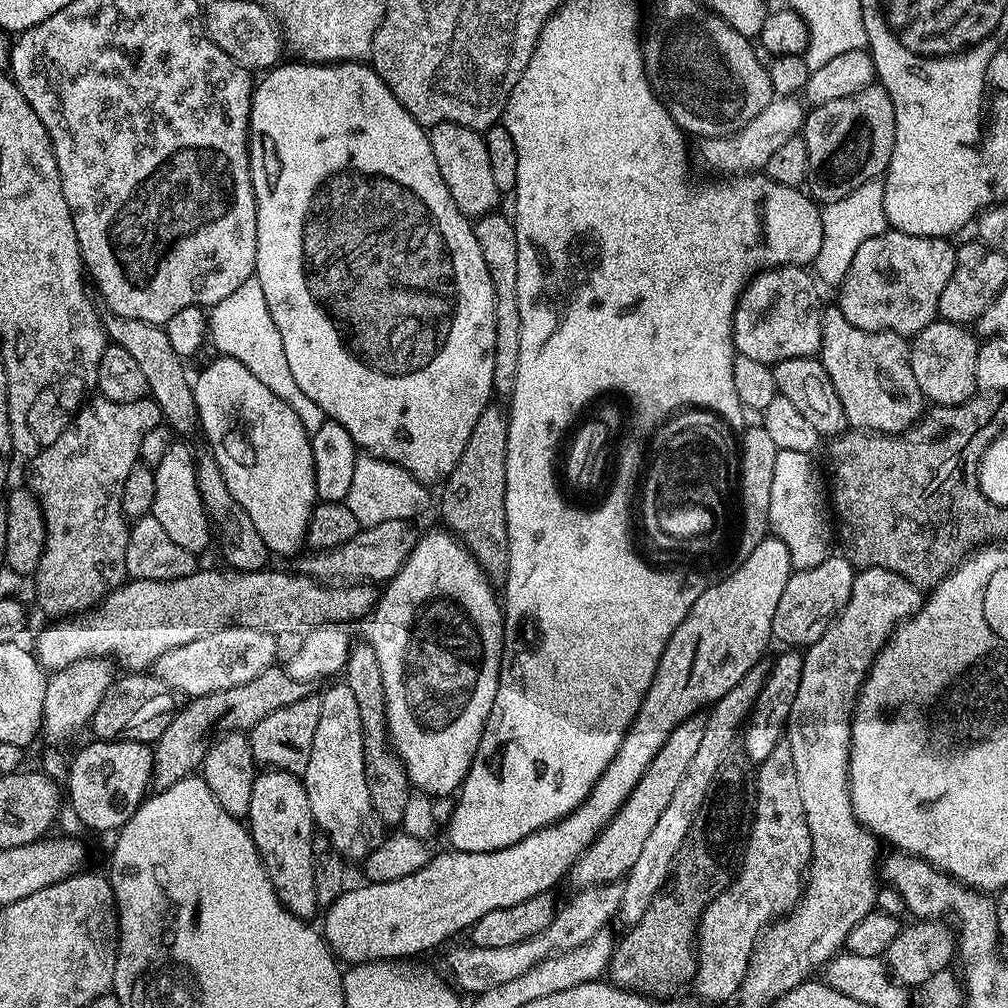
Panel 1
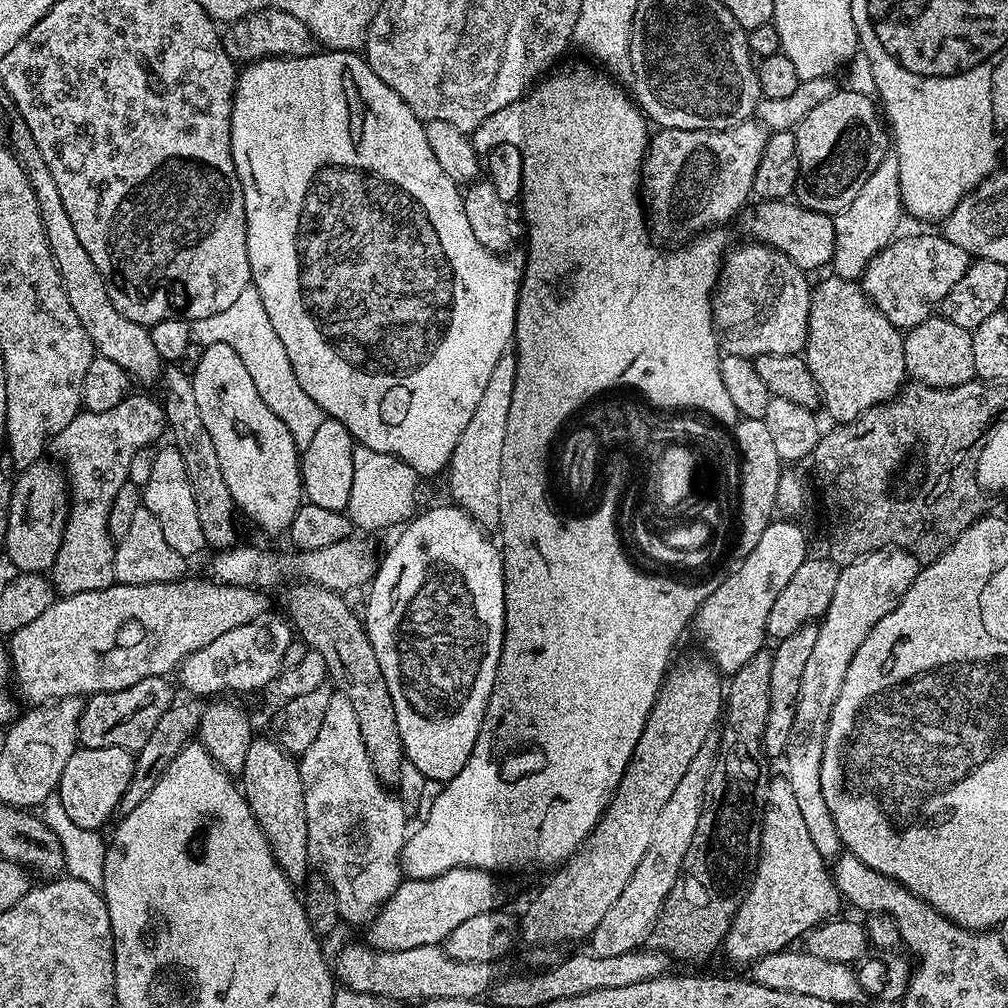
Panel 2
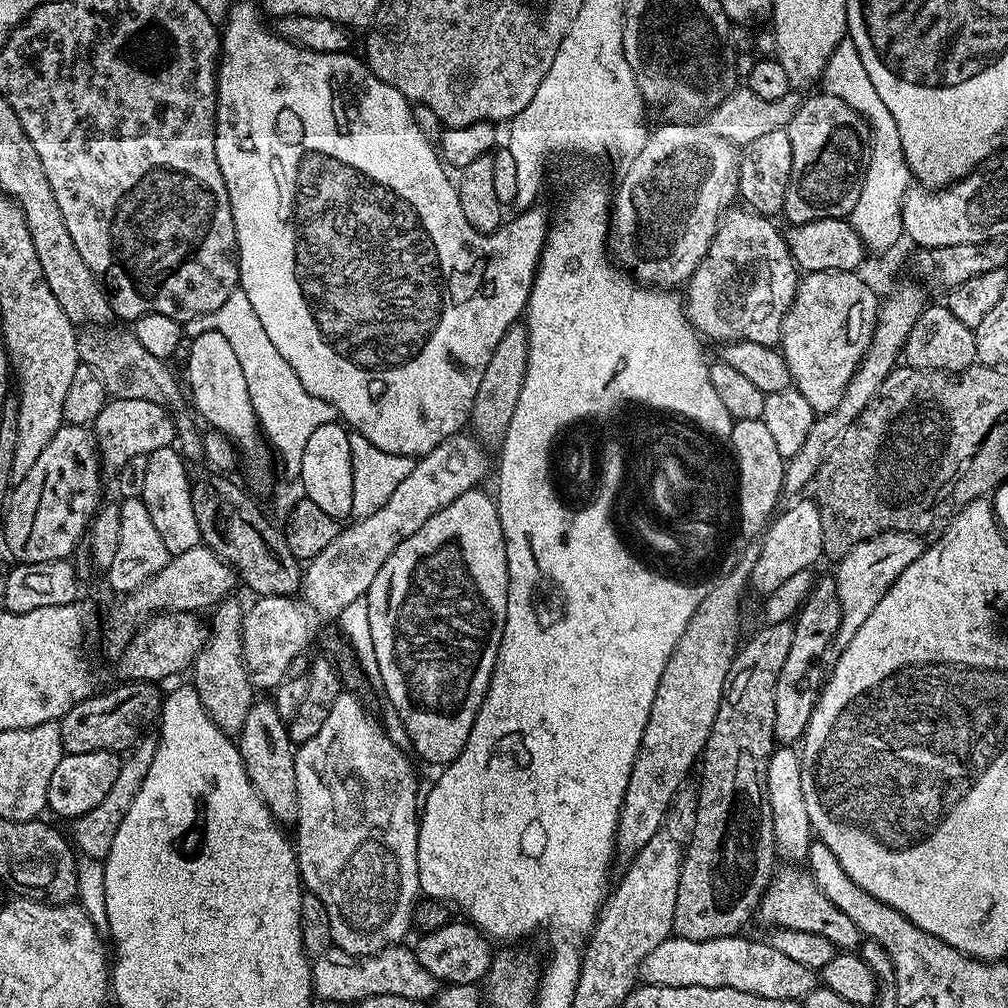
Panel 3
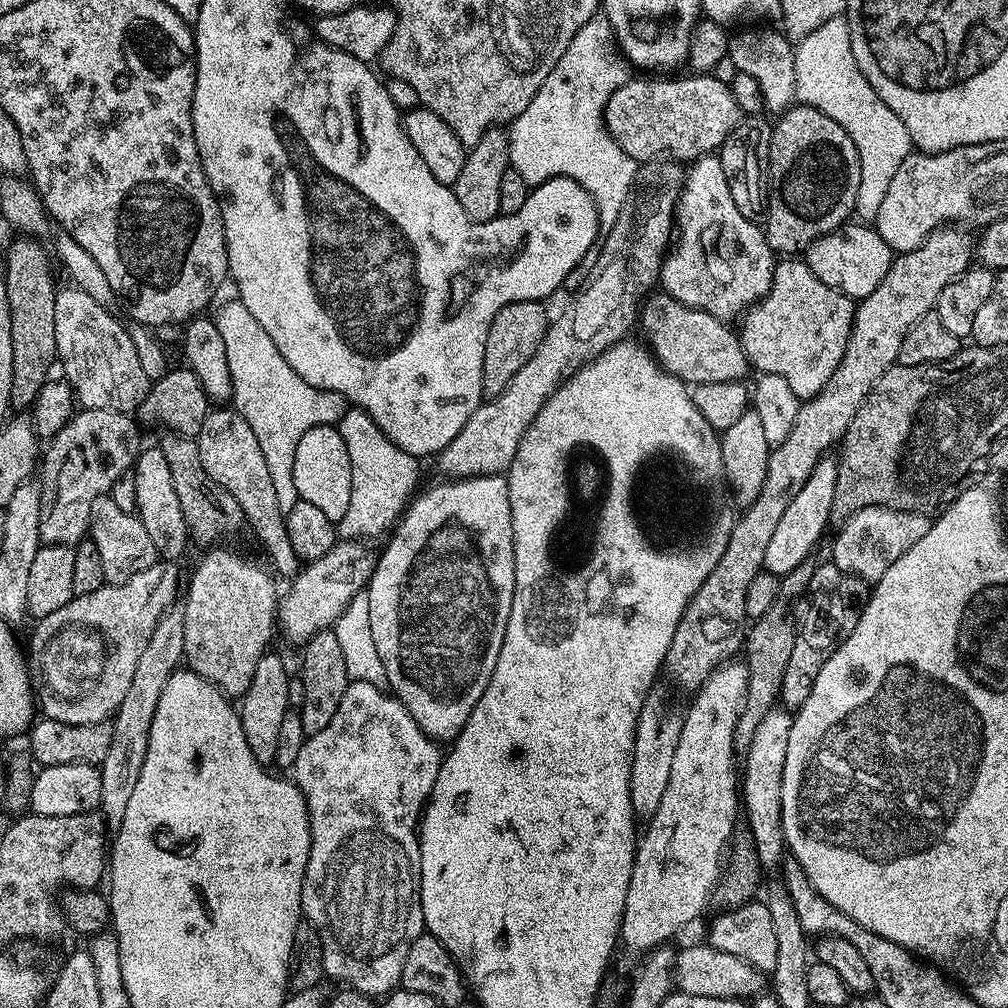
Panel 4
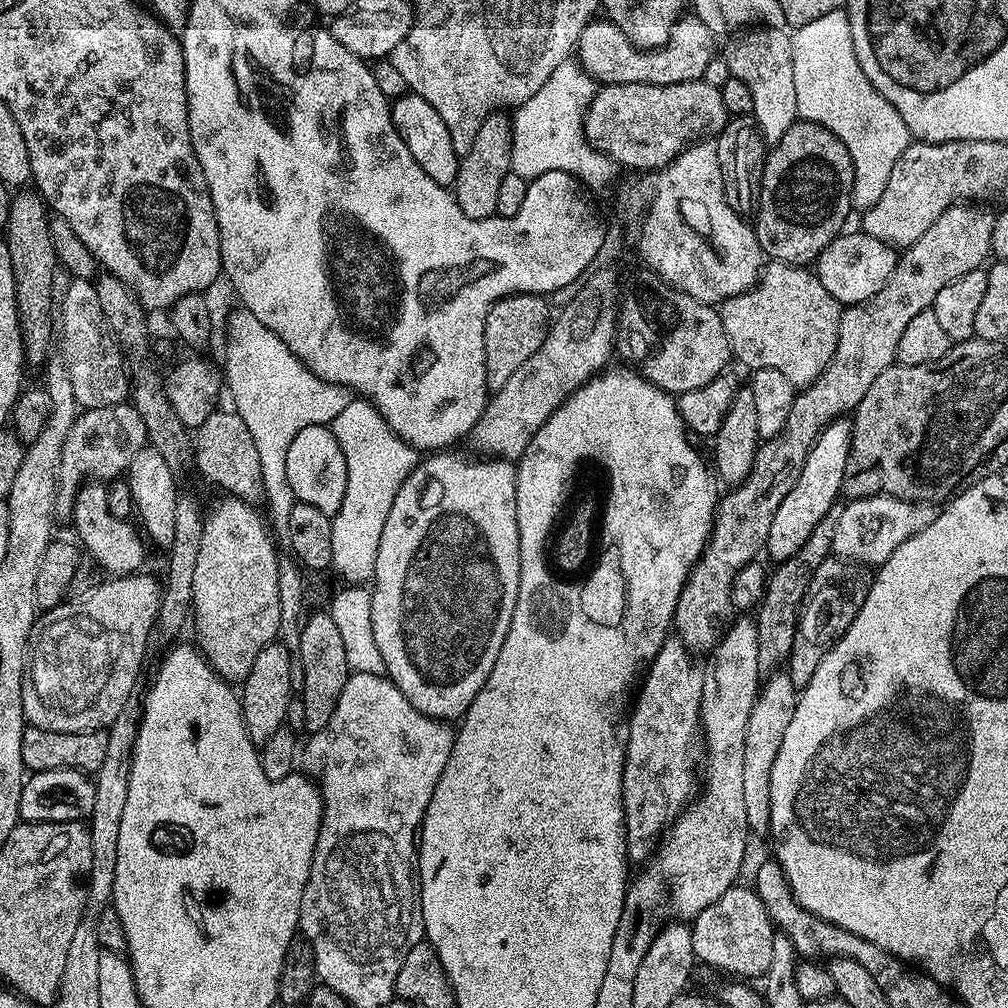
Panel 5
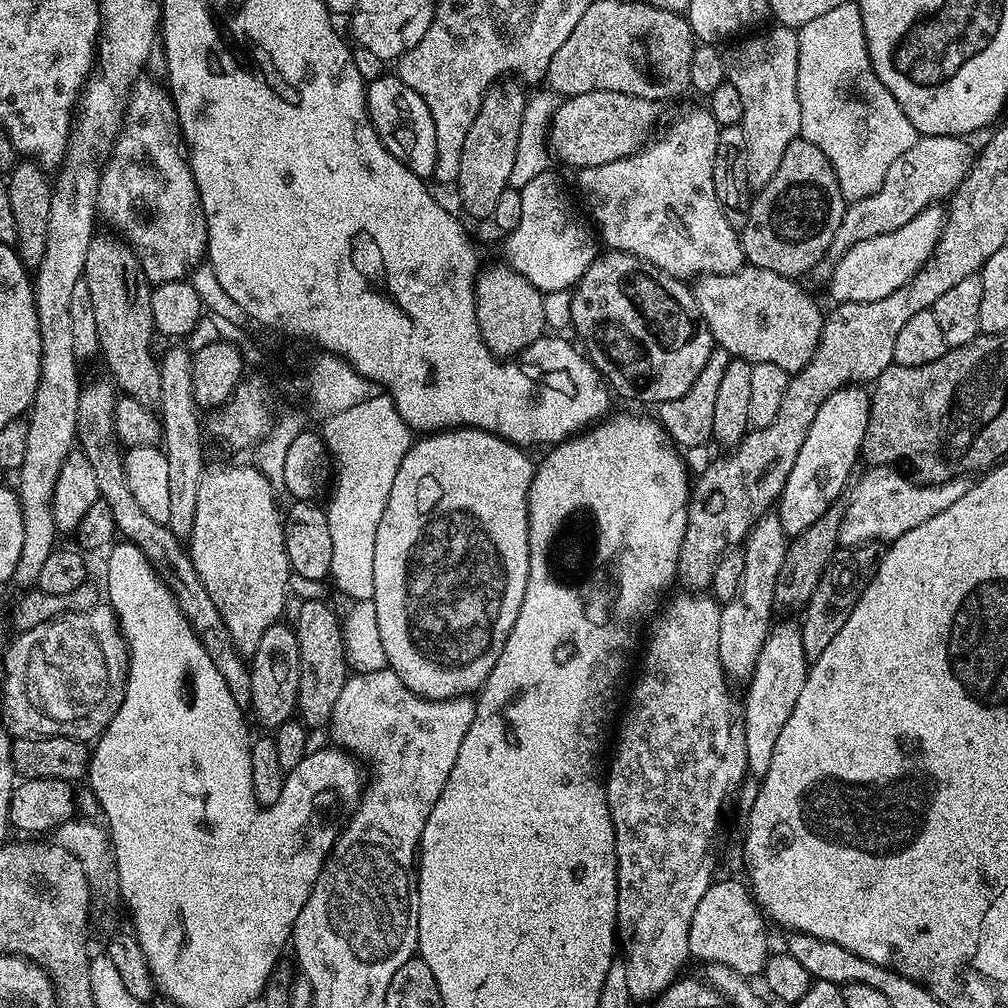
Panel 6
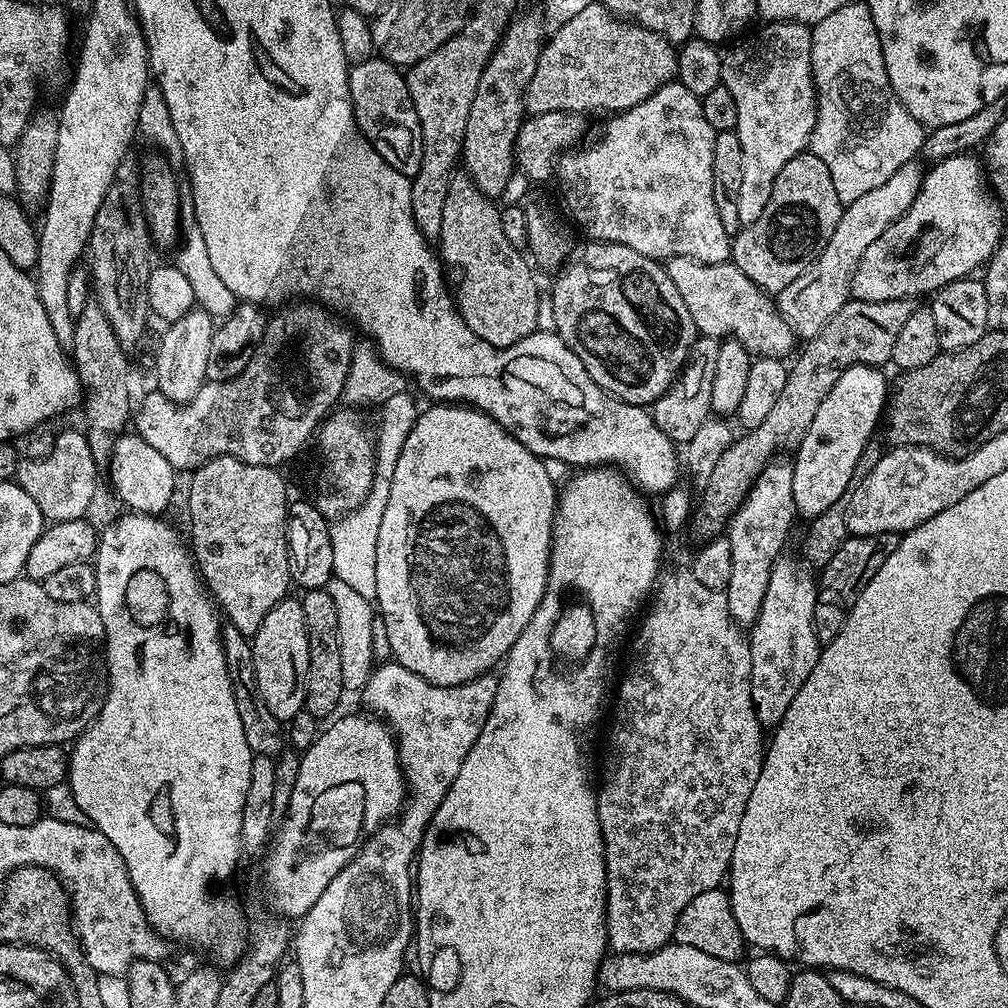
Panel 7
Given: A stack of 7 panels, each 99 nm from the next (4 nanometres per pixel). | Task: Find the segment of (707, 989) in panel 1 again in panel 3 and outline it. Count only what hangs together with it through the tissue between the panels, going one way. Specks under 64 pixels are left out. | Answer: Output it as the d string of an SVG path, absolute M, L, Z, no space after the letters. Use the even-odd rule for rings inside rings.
M781 867L773 875L772 883L768 885L764 896L760 899L758 920L760 916L762 923L772 924L771 926L775 926L777 929L789 928L822 935L837 950L859 949L862 933L858 926L838 906L834 906L834 902L830 902L830 899L826 898L826 894L820 892L819 887L815 884L815 878L808 870L799 872L796 869L799 867L788 867L792 868Z

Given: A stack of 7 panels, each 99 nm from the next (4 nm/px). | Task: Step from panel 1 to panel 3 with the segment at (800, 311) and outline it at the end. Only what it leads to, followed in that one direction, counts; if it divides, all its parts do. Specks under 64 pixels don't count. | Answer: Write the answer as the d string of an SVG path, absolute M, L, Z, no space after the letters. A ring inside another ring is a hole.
M740 206L720 219L710 250L686 282L688 321L701 337L779 345L784 315L794 302L798 269L785 233L772 224L769 217L757 216Z

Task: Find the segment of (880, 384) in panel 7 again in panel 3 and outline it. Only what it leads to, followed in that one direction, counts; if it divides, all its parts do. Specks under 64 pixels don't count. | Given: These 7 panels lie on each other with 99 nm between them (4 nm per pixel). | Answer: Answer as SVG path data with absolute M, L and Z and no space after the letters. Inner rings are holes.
M815 499L800 500L782 512L769 523L763 533L764 544L759 545L758 562L752 571L751 591L760 592L761 597L778 590L778 586L782 586L782 582L787 582L793 574L798 574L798 570L811 569L812 563L824 556L822 518Z

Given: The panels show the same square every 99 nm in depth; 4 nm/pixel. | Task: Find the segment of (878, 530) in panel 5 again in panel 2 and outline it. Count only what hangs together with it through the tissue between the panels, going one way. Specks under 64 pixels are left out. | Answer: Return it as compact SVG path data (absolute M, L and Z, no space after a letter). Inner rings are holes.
M891 546L879 548L843 565L838 574L834 598L830 598L830 606L818 624L818 642L814 642L814 651L806 661L806 670L802 670L802 690L798 694L794 727L790 730L790 742L786 742L782 760L788 763L786 775L790 786L794 786L794 794L798 798L810 839L814 846L818 846L818 854L826 858L836 858L842 851L840 834L830 806L822 794L820 781L822 750L830 714L834 710L838 690L846 678L846 670L854 654L858 654L858 646L862 646L870 630L874 630L874 626L882 622L882 618L886 618L886 614L890 614L898 602L902 602L908 587L916 581L921 567L921 561L914 554L904 548Z

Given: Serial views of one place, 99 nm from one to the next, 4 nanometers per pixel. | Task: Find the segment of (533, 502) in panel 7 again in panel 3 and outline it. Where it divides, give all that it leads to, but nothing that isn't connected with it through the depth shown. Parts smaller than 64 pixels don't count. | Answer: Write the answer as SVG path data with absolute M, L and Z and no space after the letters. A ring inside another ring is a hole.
M473 490L462 494L462 498L454 498L450 506L440 508L423 524L410 538L406 538L386 558L382 570L370 582L367 598L369 600L369 618L371 637L374 642L374 658L377 659L377 670L382 682L382 692L385 692L387 703L394 706L394 710L406 726L406 734L412 739L412 752L420 755L428 764L443 766L458 758L462 754L462 746L466 746L466 738L470 738L470 726L474 726L474 718L484 701L492 671L496 665L498 646L502 642L502 634L506 626L506 602L508 601L508 567L506 566L506 542L502 534L502 522L498 518L495 499L488 496L484 490Z

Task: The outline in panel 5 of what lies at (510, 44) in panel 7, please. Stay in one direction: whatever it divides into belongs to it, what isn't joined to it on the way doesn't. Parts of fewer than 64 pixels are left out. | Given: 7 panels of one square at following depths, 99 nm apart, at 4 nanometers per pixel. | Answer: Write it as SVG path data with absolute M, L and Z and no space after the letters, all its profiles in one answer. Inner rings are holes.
M503 111L492 112L478 126L478 134L474 134L474 143L466 155L460 157L460 169L456 175L454 195L458 206L462 206L462 214L475 220L489 220L496 215L498 206L498 190L502 178L512 171L512 116Z

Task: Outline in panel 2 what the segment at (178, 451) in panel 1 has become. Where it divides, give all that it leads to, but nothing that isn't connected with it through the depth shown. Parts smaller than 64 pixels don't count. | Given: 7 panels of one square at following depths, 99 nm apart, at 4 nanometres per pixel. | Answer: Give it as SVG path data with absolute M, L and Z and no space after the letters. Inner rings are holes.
M175 446L167 447L157 447L151 464L147 465L148 476L142 482L142 506L158 518L158 526L162 526L167 544L178 550L178 554L192 558L206 548L202 525L198 523L198 510L194 506L194 490L190 490L190 474L186 474L186 462L182 462L182 454Z

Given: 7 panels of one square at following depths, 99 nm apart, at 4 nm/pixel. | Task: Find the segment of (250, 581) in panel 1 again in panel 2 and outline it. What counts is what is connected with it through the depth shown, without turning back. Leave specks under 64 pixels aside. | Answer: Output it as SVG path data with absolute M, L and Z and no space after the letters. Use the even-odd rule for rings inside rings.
M181 578L162 582L161 584L117 584L113 582L109 588L102 590L90 590L82 594L65 596L52 601L50 607L43 612L34 622L22 626L22 630L11 633L12 644L7 645L8 655L12 661L12 676L14 684L20 687L20 692L32 706L47 704L53 700L61 700L67 696L79 696L81 698L93 696L95 692L113 692L114 690L126 690L126 686L134 686L134 682L142 682L142 678L154 678L155 676L167 677L168 672L175 673L186 657L194 654L194 650L202 650L202 646L210 646L214 638L226 634L226 630L234 630L243 624L249 624L251 620L257 620L259 616L269 611L268 600L263 591L255 588L243 588L242 586L230 586L219 583L211 578L205 580L188 580Z

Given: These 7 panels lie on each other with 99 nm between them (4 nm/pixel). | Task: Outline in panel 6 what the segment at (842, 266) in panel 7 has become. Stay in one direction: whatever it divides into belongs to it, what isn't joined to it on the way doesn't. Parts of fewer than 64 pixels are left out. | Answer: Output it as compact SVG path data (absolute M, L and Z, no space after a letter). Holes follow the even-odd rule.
M920 136L917 138L914 146L910 146L910 150L894 158L894 163L890 165L890 171L886 174L886 182L882 182L882 186L878 186L878 190L870 194L870 198L858 198L845 207L842 222L838 222L838 230L834 230L834 242L828 248L827 259L835 262L842 254L846 254L846 250L850 250L850 246L854 246L854 242L862 242L878 234L890 234L898 230L898 226L906 226L910 218L922 214L937 202L947 201L958 185L968 177L968 171L972 169L974 148L972 152L968 143L967 139L959 136Z

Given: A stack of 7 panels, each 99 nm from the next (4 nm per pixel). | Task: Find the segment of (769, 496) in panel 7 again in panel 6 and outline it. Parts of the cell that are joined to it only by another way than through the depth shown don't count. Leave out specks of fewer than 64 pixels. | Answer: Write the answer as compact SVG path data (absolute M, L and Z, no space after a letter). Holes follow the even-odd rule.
M776 514L763 516L742 541L744 570L740 585L734 598L721 607L718 622L718 658L729 681L747 682L756 669L758 654L762 654L762 646L772 631L772 608L777 607L774 586L778 582L778 570L782 570L782 558L786 558L788 541L789 537L784 535L782 522Z

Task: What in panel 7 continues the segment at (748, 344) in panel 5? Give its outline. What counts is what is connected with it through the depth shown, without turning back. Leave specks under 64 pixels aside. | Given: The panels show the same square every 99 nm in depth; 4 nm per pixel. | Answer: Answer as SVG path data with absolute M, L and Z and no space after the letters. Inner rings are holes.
M672 256L666 267L670 282L674 282L678 294L682 294L682 302L686 302L686 310L690 310L690 318L694 318L699 335L742 342L742 346L746 346L746 350L756 358L765 356L784 360L793 355L798 344L796 333L782 318L773 297L750 282L736 264L700 264L685 256Z

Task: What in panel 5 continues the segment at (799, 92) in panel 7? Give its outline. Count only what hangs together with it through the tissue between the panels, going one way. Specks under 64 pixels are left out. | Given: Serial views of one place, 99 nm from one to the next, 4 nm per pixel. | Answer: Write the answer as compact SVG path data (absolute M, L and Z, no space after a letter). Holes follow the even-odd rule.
M756 26L733 35L728 42L728 49L723 49L722 55L730 66L730 74L746 82L746 87L750 89L750 95L754 98L751 117L760 127L761 137L769 145L776 144L782 138L782 134L786 134L786 130L790 130L790 126L798 119L794 98L792 37L784 28Z

